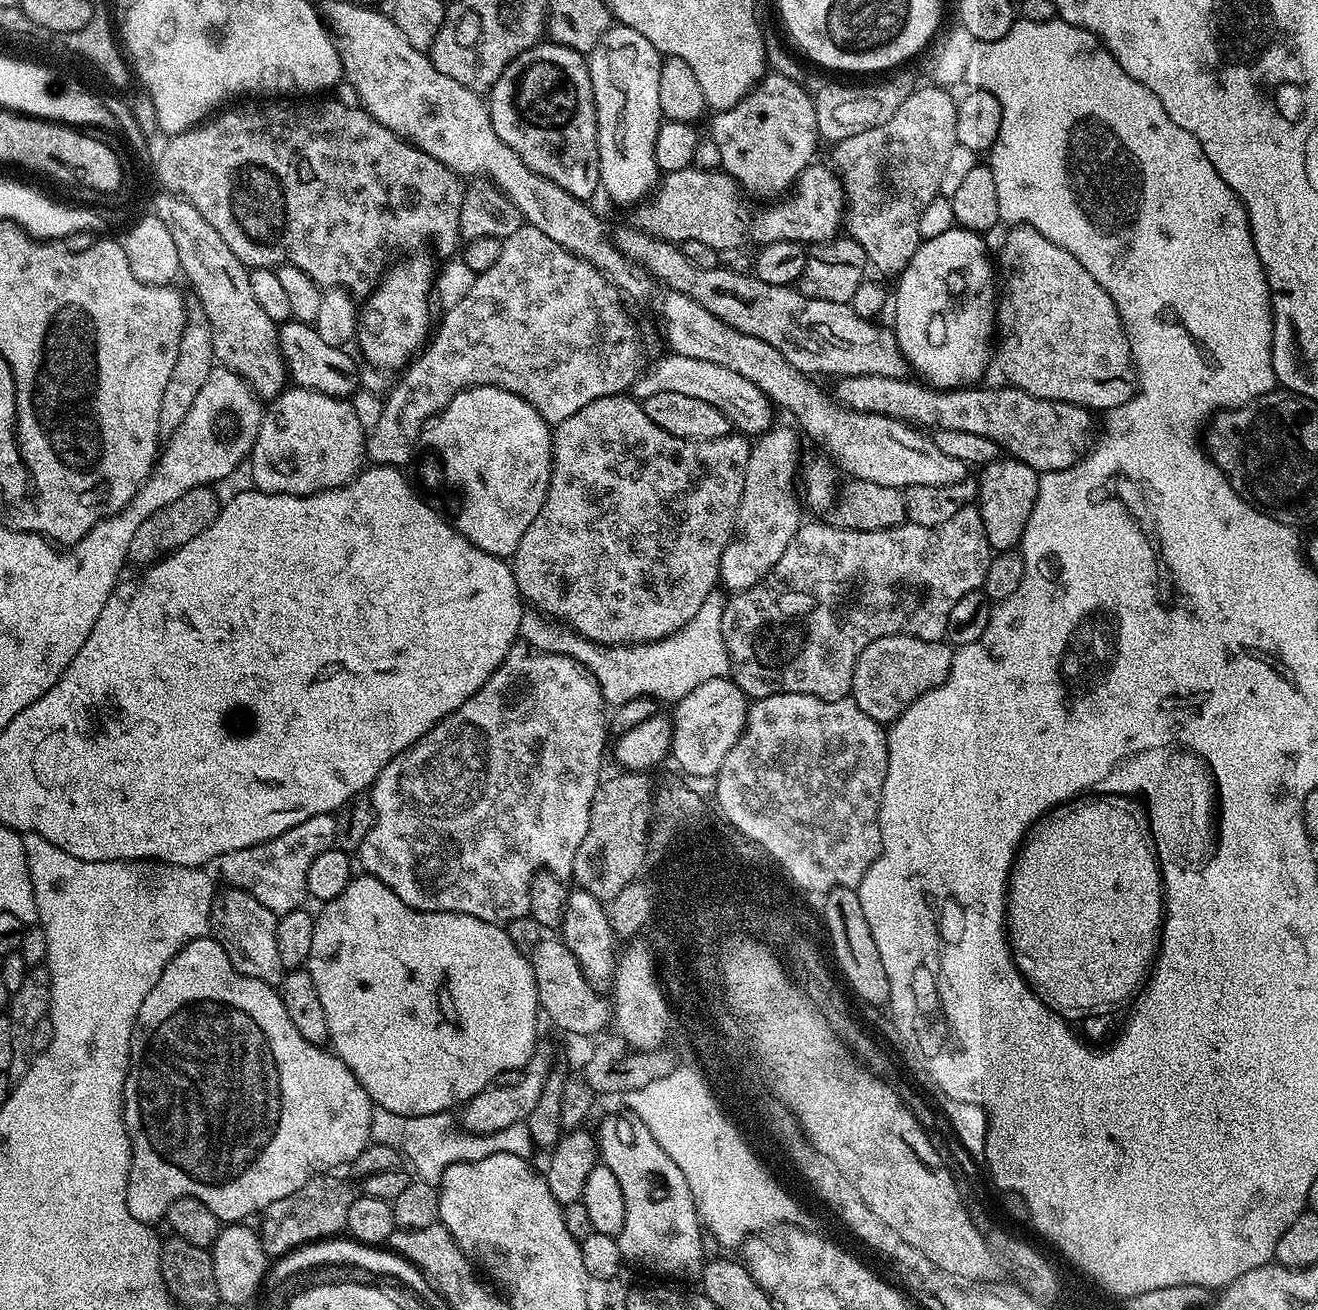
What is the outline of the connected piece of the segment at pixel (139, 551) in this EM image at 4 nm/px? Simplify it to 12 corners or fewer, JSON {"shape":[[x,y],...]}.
{"shape":[[212,486],[186,490],[138,526],[129,561],[151,566],[220,513]]}

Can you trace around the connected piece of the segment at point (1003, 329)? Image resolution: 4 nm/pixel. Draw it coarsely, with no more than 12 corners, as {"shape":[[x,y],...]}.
{"shape":[[1025,223],[998,256],[994,364],[1034,398],[1117,408],[1114,298]]}

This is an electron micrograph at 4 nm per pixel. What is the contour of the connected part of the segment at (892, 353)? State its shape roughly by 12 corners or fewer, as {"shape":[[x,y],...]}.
{"shape":[[628,222],[610,235],[665,289],[770,342],[799,372],[910,369],[891,327]]}

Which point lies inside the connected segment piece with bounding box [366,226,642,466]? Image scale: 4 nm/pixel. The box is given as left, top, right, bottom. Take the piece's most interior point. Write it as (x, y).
(545, 324)

